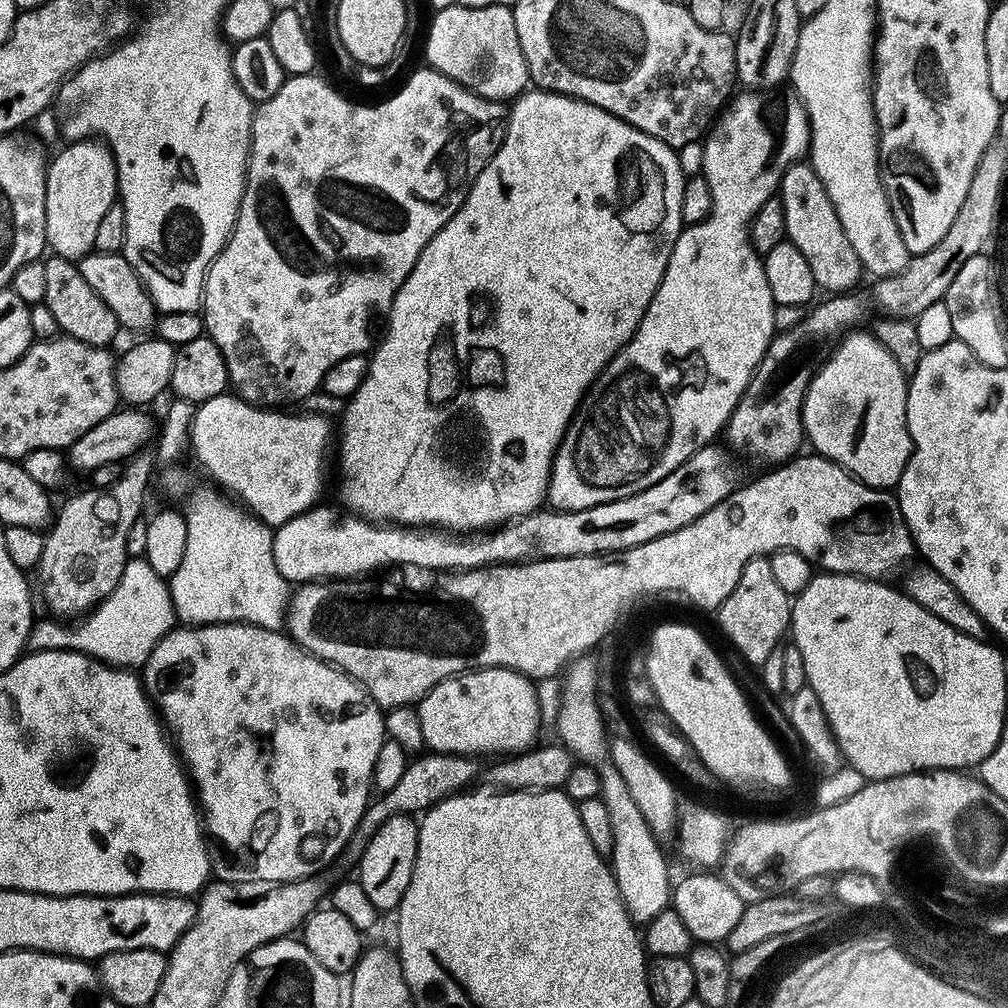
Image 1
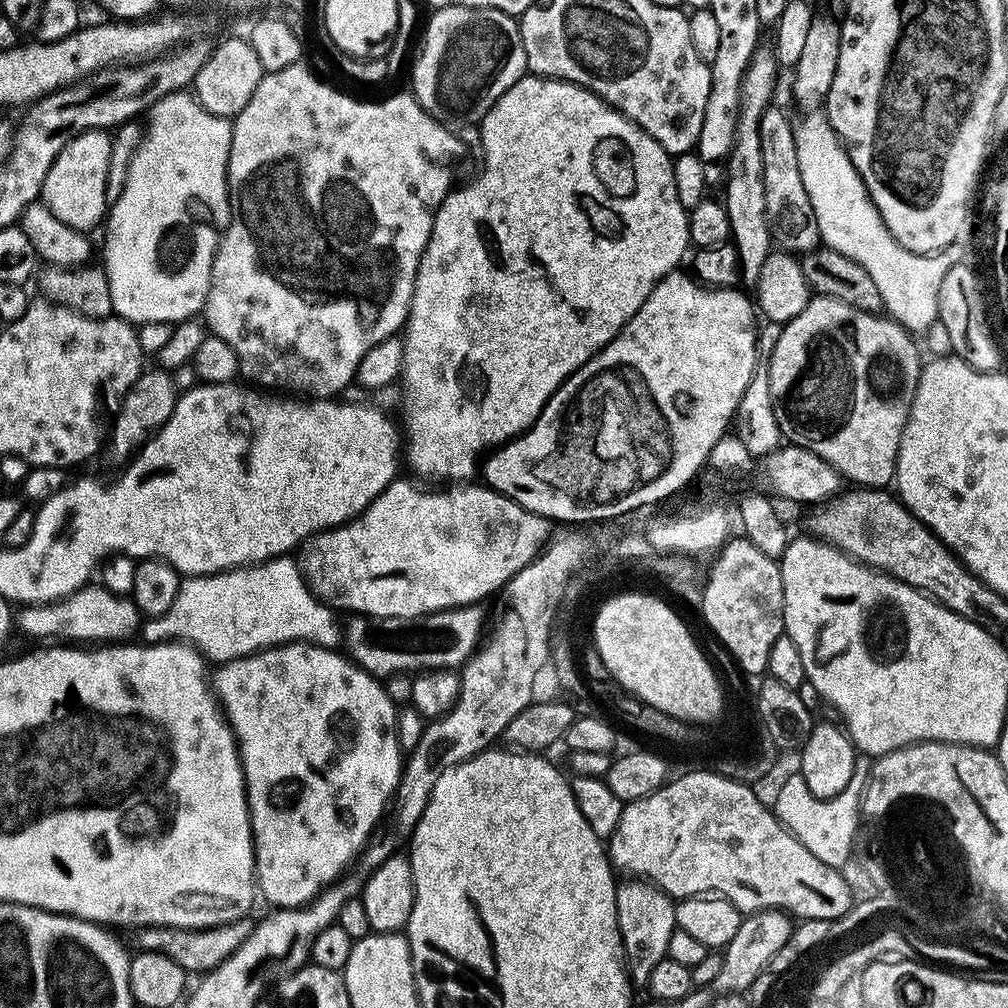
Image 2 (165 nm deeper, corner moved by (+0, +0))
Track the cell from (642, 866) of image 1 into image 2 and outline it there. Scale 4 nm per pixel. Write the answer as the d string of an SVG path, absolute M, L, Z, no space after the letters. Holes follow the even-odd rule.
M628 878L616 890L616 917L624 947L624 959L633 985L647 985L650 970L665 960L670 934L676 928L676 904L671 896L644 878Z

